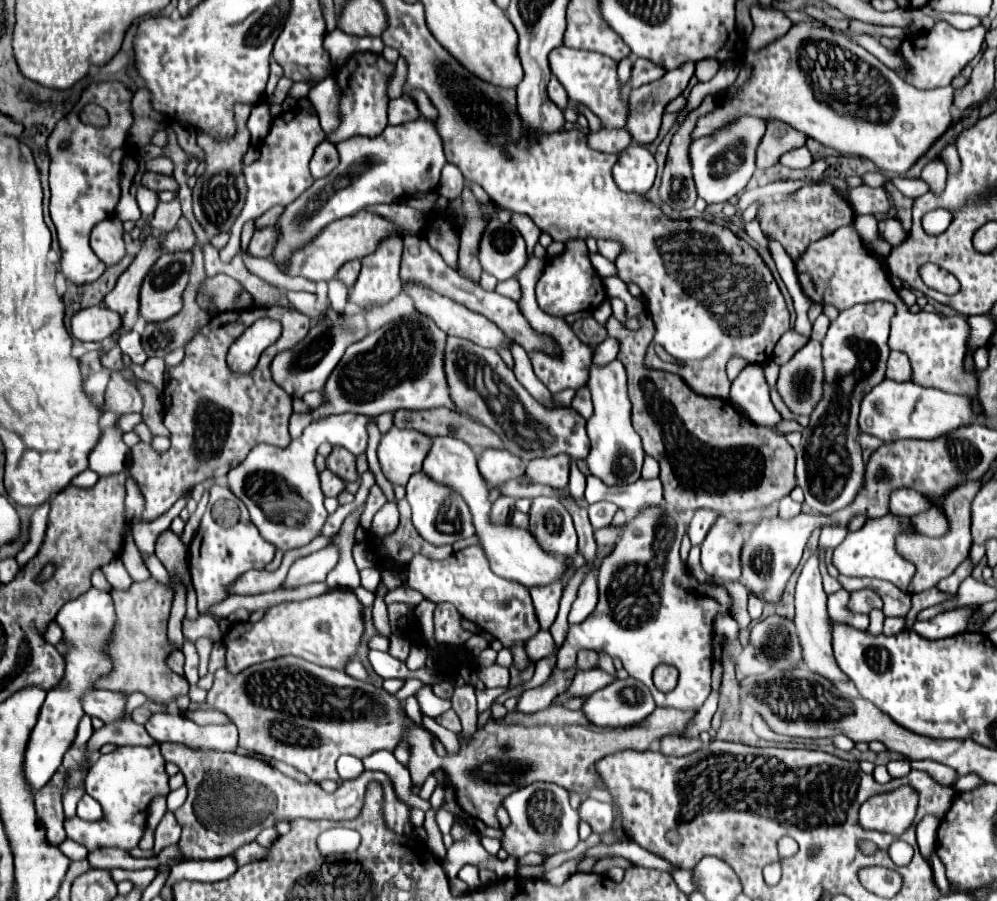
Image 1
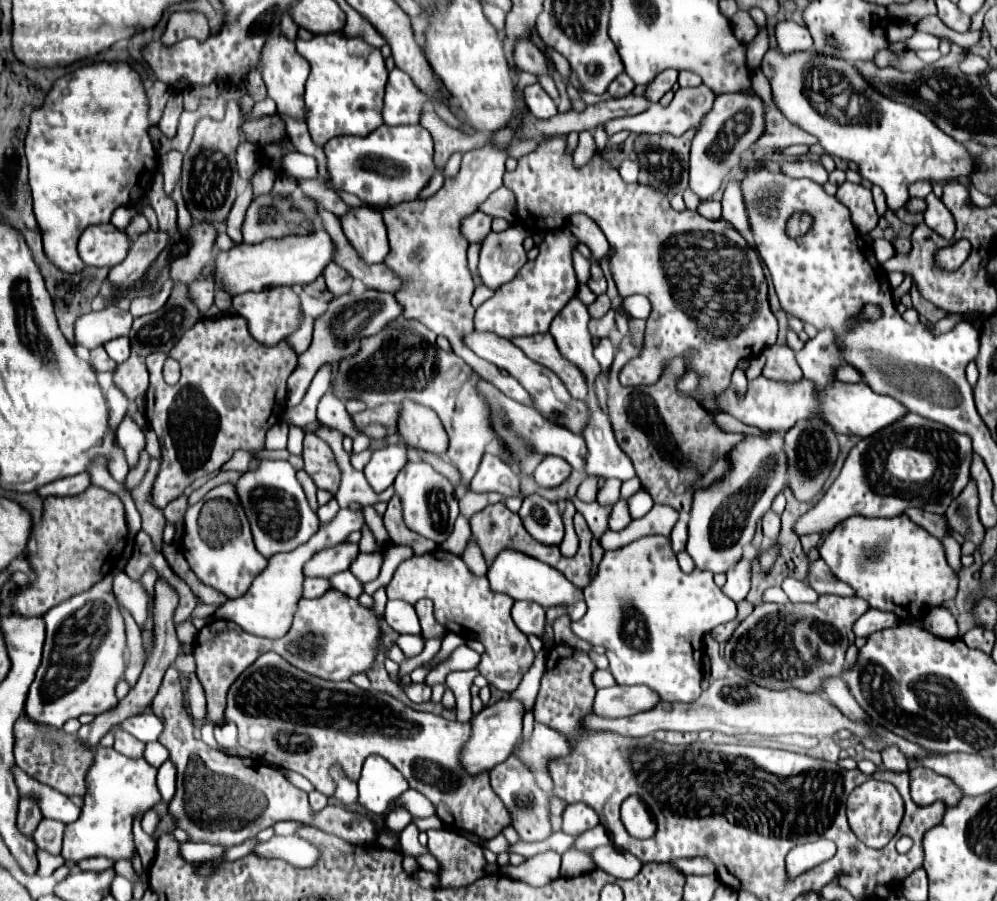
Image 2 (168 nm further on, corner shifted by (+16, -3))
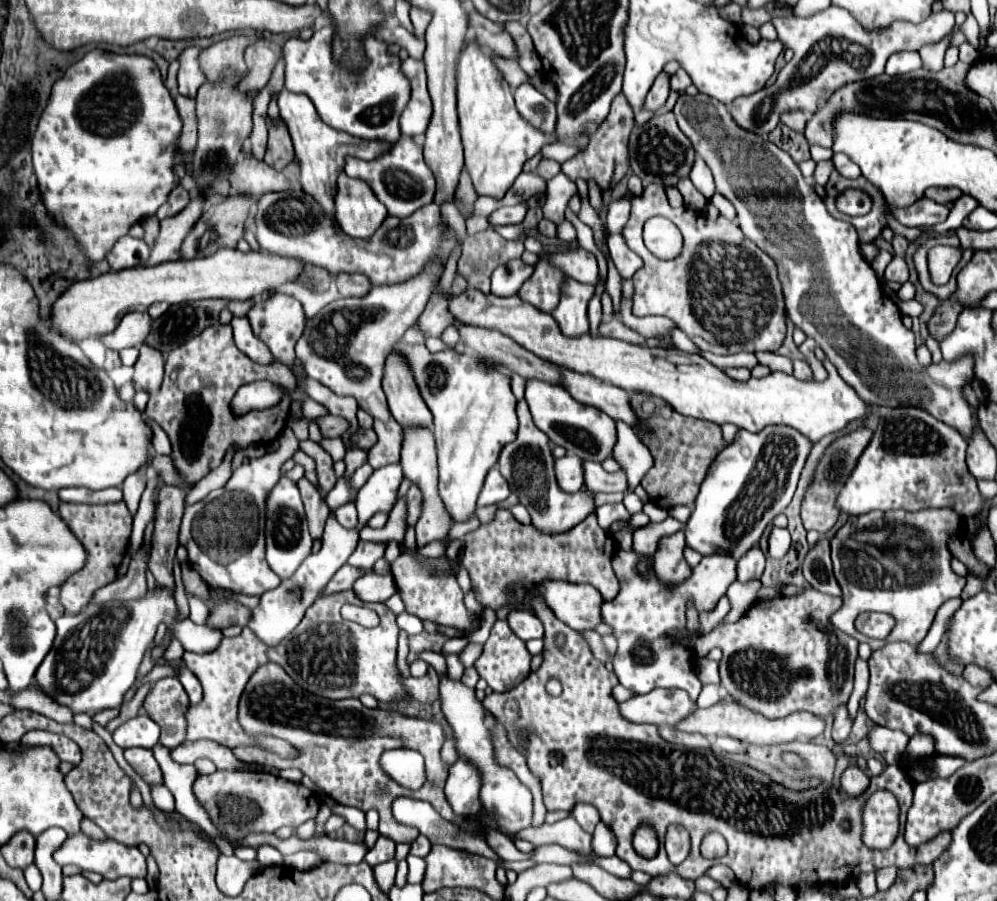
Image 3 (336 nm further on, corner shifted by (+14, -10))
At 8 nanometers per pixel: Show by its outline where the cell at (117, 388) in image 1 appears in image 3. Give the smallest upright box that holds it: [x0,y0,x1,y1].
[134,346,164,394]

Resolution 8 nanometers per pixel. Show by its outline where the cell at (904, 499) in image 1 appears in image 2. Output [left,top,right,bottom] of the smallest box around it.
[904,507,946,539]

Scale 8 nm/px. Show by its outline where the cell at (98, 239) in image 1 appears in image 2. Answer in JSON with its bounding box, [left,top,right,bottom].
[78,223,128,267]

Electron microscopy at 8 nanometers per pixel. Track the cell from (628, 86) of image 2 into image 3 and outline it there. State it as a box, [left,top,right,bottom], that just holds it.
[562,94,634,190]

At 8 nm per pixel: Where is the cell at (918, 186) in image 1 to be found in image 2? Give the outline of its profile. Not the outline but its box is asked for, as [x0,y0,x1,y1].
[908,181,932,197]

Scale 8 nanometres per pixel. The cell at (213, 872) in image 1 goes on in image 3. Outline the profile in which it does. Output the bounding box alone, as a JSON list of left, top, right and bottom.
[258,846,284,866]

